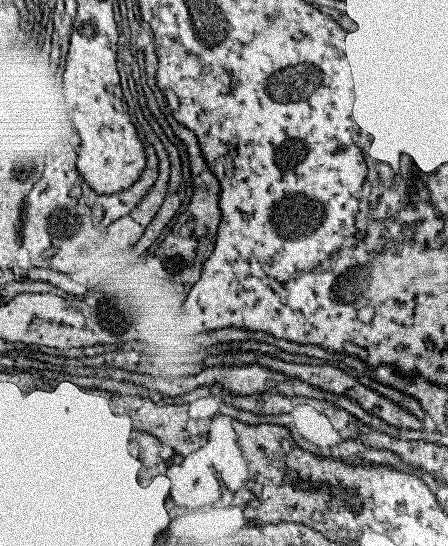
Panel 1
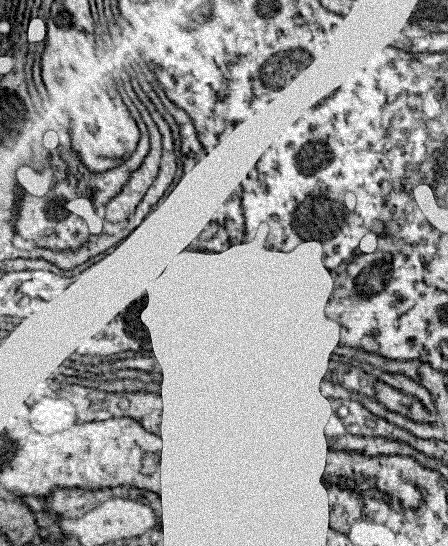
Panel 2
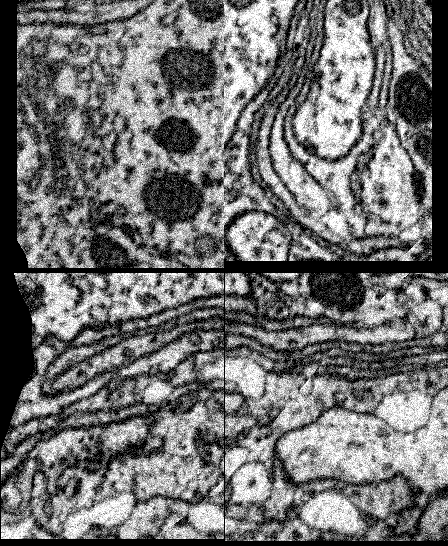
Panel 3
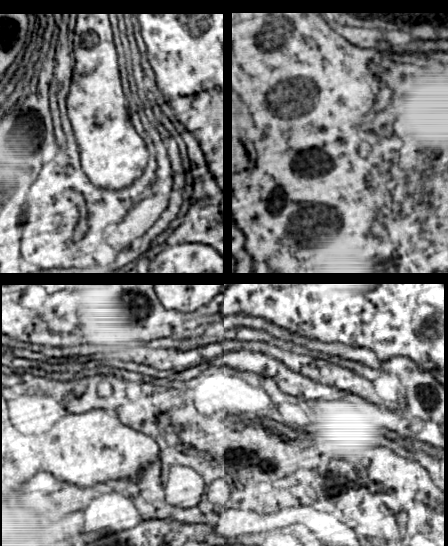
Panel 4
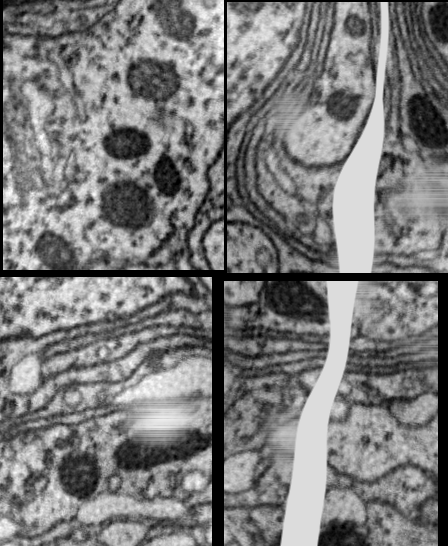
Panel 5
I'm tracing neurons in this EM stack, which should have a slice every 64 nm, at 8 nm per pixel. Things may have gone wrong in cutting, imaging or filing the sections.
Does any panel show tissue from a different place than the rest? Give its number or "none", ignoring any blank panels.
none

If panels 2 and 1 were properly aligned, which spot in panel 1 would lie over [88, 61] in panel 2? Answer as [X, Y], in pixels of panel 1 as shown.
[108, 66]

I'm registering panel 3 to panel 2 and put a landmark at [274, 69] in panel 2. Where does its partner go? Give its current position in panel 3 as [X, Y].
[198, 67]

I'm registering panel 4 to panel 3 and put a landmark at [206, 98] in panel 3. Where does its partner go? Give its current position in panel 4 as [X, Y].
[276, 126]

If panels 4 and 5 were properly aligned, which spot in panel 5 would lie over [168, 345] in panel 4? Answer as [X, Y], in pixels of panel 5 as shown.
[256, 339]

